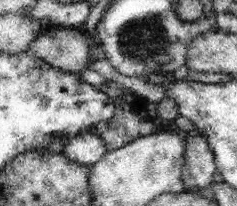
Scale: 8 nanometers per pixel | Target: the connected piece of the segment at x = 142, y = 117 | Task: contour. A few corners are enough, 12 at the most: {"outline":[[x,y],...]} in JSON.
{"outline":[[111,80],[111,120],[90,127],[107,151],[157,132],[145,98]]}

